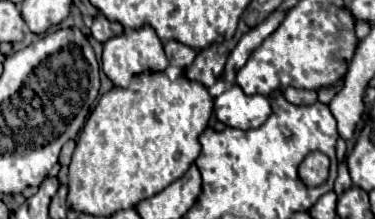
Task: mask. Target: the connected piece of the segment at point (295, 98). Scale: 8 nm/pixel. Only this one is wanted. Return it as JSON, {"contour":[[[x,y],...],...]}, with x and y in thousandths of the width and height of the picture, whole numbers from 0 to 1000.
{"contour":[[[760,402],[755,411],[755,438],[776,466],[776,475],[792,475],[792,484],[819,484],[819,475],[835,475],[845,457],[845,411],[797,411],[797,402]]]}

